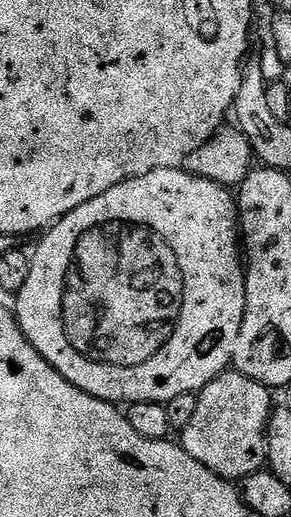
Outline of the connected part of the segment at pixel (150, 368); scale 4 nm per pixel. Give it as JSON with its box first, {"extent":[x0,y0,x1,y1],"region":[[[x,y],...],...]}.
{"extent":[16,167,246,405],"region":[[[161,167],[152,173],[144,173],[135,179],[126,179],[120,185],[108,189],[108,193],[100,193],[100,197],[92,197],[92,201],[72,209],[72,213],[68,213],[62,219],[59,219],[39,239],[42,240],[39,241],[38,248],[32,251],[30,255],[28,281],[24,281],[24,289],[16,292],[16,299],[18,299],[18,307],[16,306],[18,324],[24,333],[24,337],[42,354],[44,361],[48,361],[48,365],[52,365],[52,369],[56,369],[56,373],[64,376],[69,383],[76,385],[76,389],[80,389],[100,401],[115,405],[129,405],[132,403],[161,403],[165,405],[168,401],[172,401],[172,397],[180,397],[180,393],[197,393],[204,390],[215,377],[221,375],[223,371],[233,364],[236,337],[240,337],[240,325],[244,321],[244,309],[246,308],[246,272],[244,270],[244,255],[240,250],[238,205],[235,196],[227,188],[216,185],[216,181],[208,181],[204,177],[191,175],[189,171],[182,167]]]}

